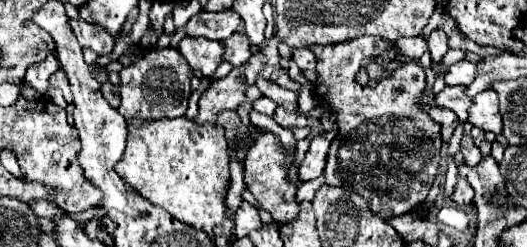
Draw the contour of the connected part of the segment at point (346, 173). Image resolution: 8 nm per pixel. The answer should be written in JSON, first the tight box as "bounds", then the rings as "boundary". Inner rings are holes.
{"bounds":[308,36,442,220],"boundary":[[[360,36],[356,40],[346,40],[340,44],[330,44],[330,46],[312,44],[308,48],[316,56],[318,80],[316,80],[314,94],[330,112],[338,116],[336,118],[338,134],[328,150],[328,160],[324,168],[326,184],[350,188],[352,192],[360,194],[368,202],[372,214],[380,216],[382,220],[390,220],[394,216],[404,216],[412,212],[414,208],[418,208],[418,204],[422,204],[422,200],[428,196],[428,190],[432,188],[434,174],[440,166],[440,148],[442,148],[440,124],[434,122],[418,106],[418,98],[426,88],[424,68],[414,60],[404,58],[404,64],[398,66],[382,84],[370,88],[370,86],[362,86],[356,80],[356,74],[362,70],[362,62],[378,58],[388,50],[394,50],[394,42],[380,36]]]}

